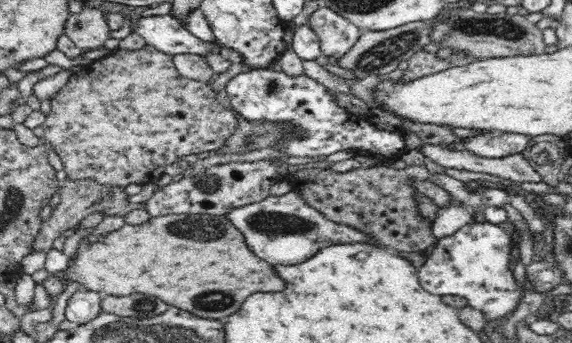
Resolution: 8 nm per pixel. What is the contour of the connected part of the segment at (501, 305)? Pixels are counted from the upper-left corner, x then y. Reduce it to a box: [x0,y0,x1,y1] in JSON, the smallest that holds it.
[417,221,520,318]

